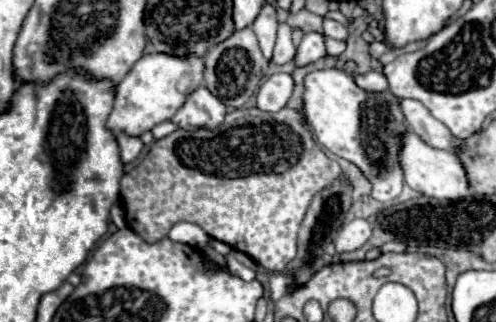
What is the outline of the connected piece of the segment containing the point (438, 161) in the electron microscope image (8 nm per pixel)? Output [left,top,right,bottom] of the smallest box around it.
[397,130,471,200]

